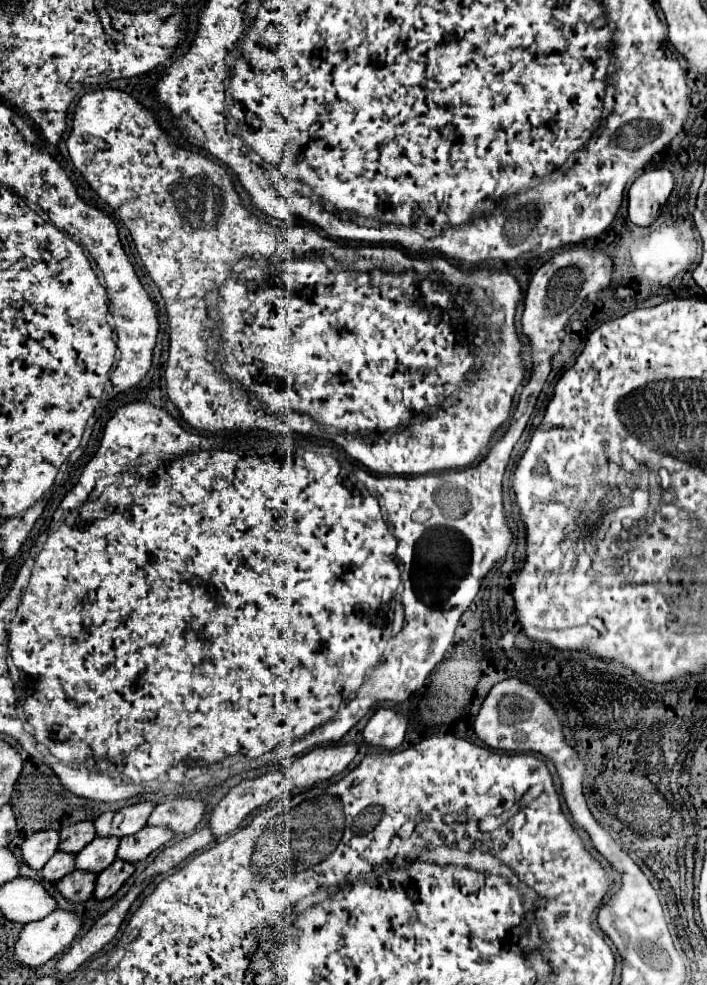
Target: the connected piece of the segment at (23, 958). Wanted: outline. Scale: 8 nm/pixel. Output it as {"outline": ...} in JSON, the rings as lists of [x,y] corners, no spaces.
{"outline":[[[52,911],[48,917],[24,925],[14,945],[14,961],[18,967],[40,967],[58,953],[66,951],[78,935],[82,919],[72,911]]]}

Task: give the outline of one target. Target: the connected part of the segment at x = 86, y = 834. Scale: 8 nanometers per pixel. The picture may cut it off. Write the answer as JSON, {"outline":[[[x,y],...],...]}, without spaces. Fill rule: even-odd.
{"outline":[[[80,821],[80,823],[74,823],[70,827],[64,827],[60,831],[58,851],[78,853],[92,841],[92,837],[96,837],[96,833],[92,829],[92,821]]]}

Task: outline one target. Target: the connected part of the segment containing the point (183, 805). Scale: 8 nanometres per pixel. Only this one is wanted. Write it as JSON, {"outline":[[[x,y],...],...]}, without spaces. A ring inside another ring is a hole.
{"outline":[[[178,797],[162,805],[156,805],[146,825],[164,827],[164,829],[170,829],[174,835],[182,835],[182,833],[190,833],[196,829],[196,825],[202,819],[202,813],[204,813],[202,801]]]}

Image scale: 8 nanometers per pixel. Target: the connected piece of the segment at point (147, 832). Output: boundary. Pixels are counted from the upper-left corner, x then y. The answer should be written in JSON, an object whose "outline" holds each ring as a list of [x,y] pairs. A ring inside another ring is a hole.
{"outline":[[[140,829],[140,833],[132,835],[132,837],[124,837],[124,841],[120,841],[118,847],[118,859],[128,861],[132,865],[138,865],[142,861],[146,861],[146,857],[160,849],[164,843],[168,843],[172,839],[172,833],[164,833],[164,829]]]}

